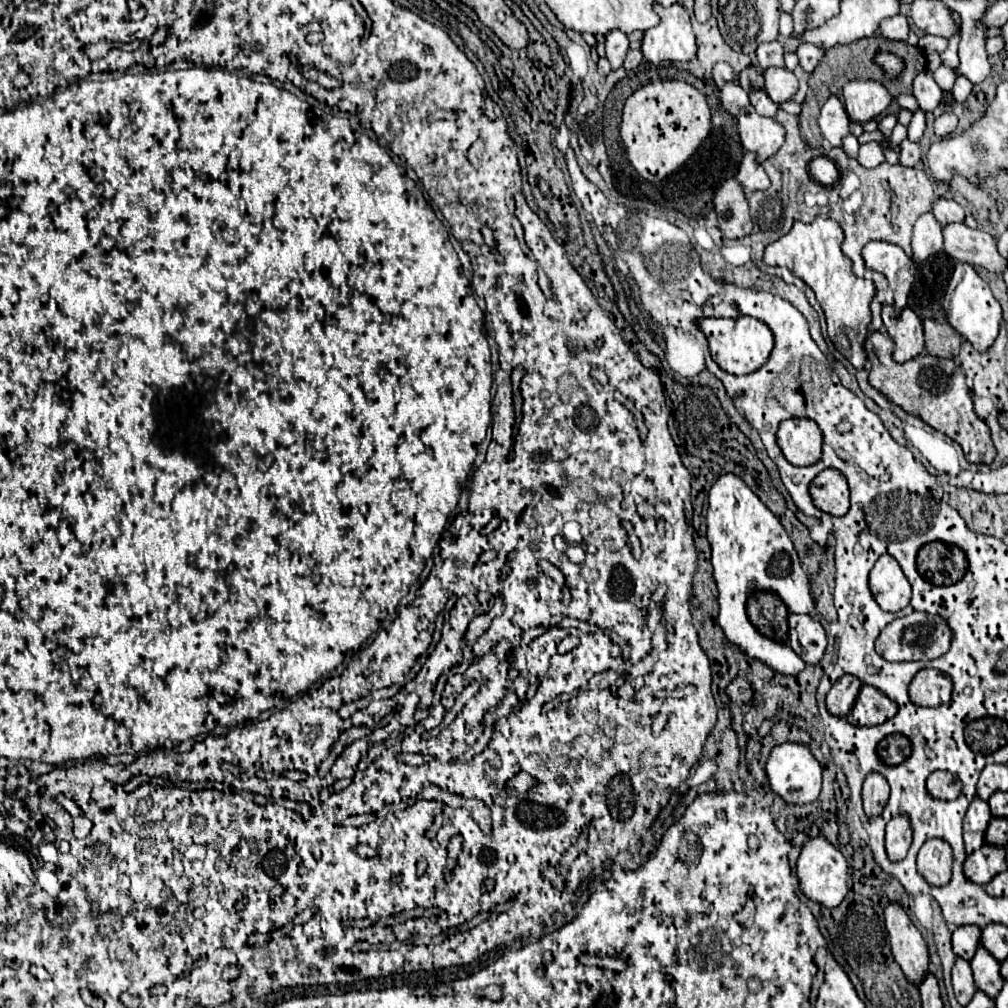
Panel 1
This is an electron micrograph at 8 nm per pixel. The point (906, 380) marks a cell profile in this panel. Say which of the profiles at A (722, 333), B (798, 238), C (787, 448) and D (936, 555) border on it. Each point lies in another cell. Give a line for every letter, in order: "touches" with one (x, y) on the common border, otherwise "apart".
A: apart
B: touches (865, 351)
C: apart
D: apart

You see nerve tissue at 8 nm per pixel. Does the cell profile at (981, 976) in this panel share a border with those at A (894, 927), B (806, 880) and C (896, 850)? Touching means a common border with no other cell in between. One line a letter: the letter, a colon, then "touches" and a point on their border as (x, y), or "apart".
A: apart
B: apart
C: apart

